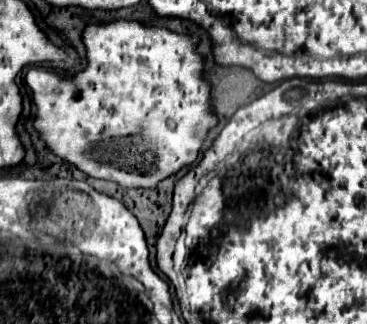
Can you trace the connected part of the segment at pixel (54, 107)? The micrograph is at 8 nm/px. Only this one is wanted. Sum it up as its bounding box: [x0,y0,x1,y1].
[26,20,218,188]

